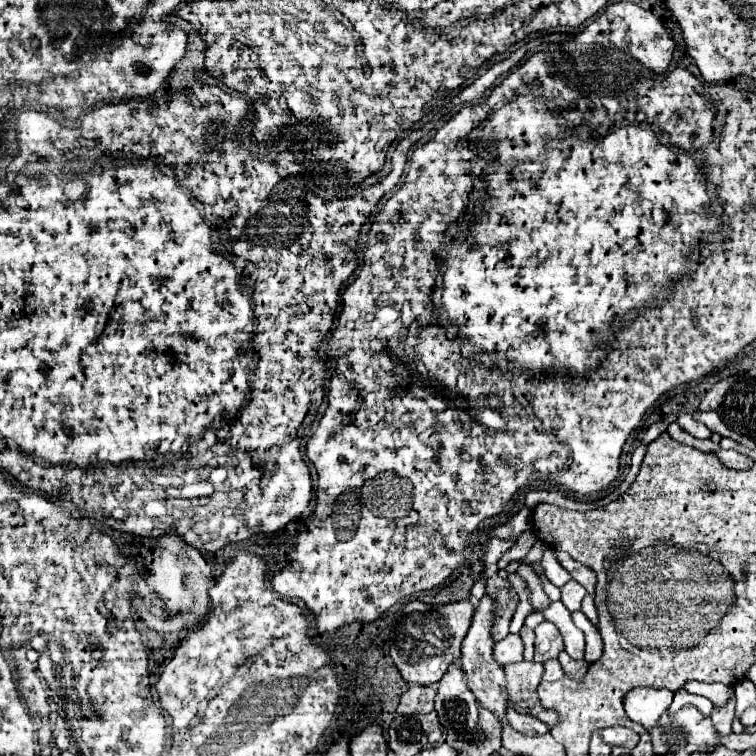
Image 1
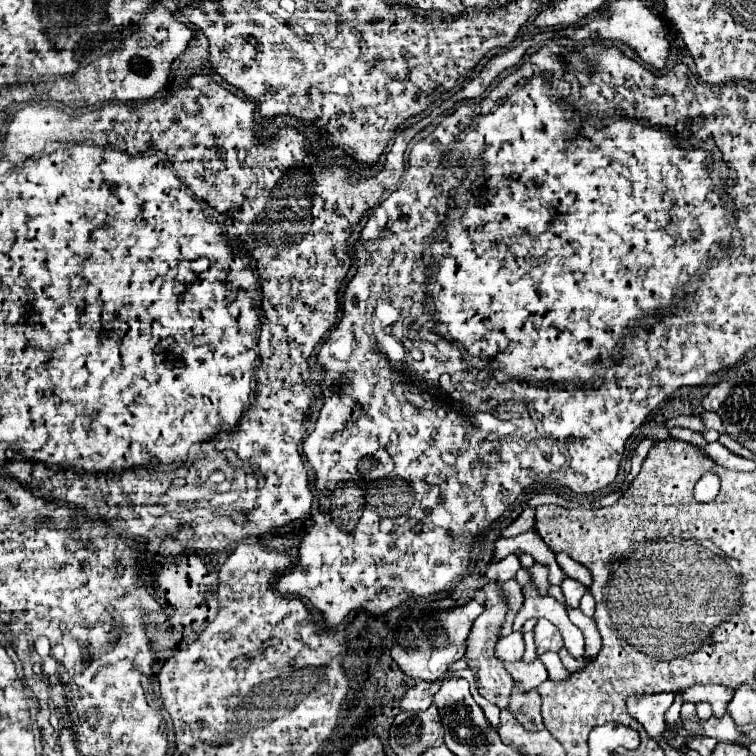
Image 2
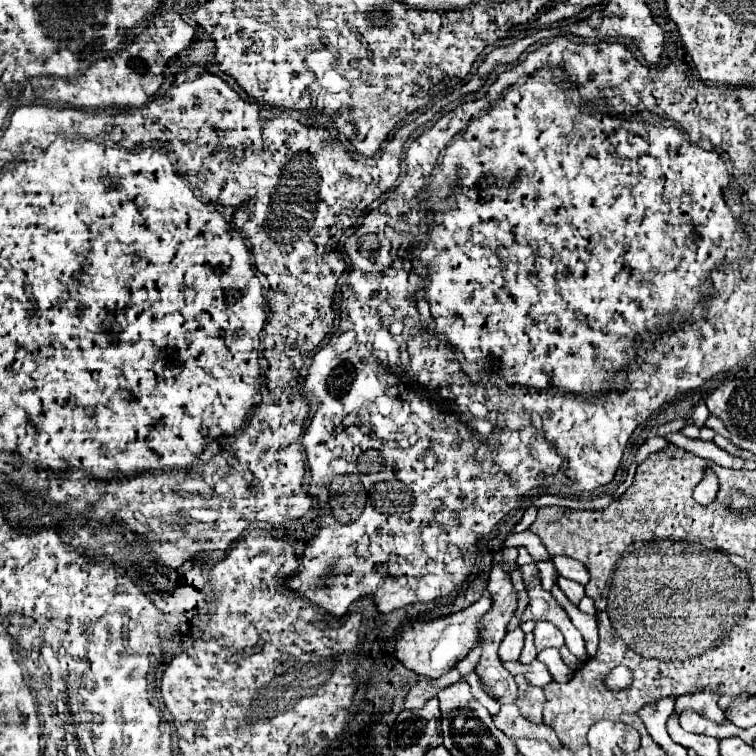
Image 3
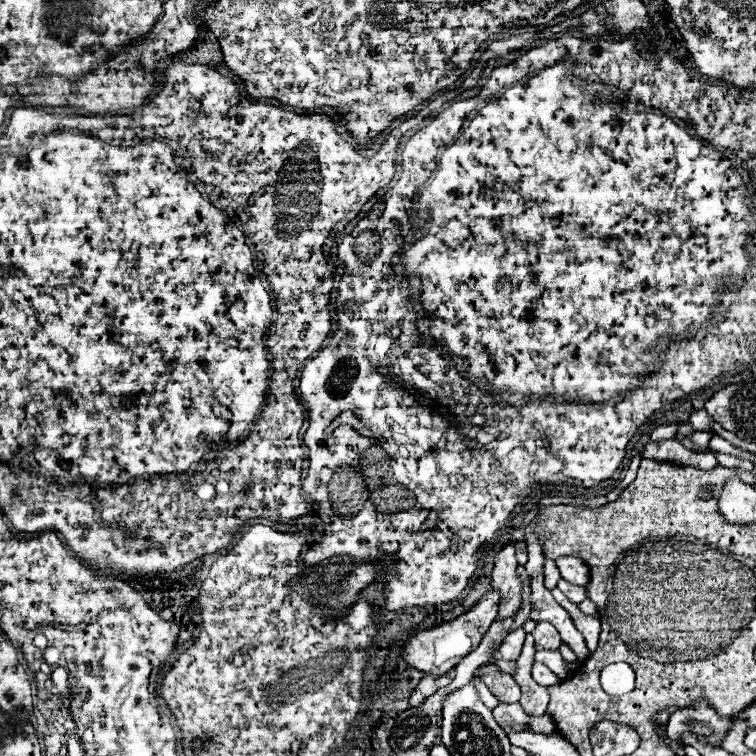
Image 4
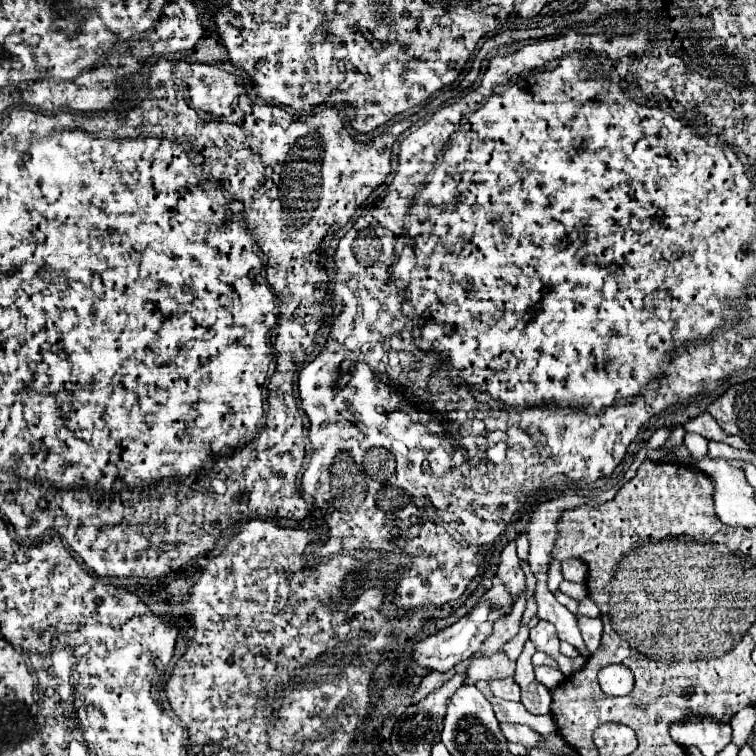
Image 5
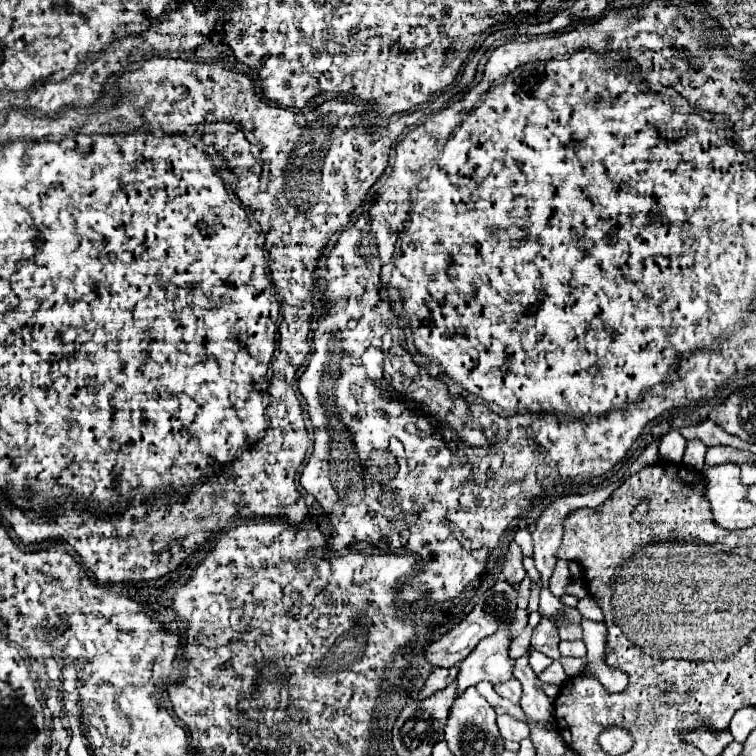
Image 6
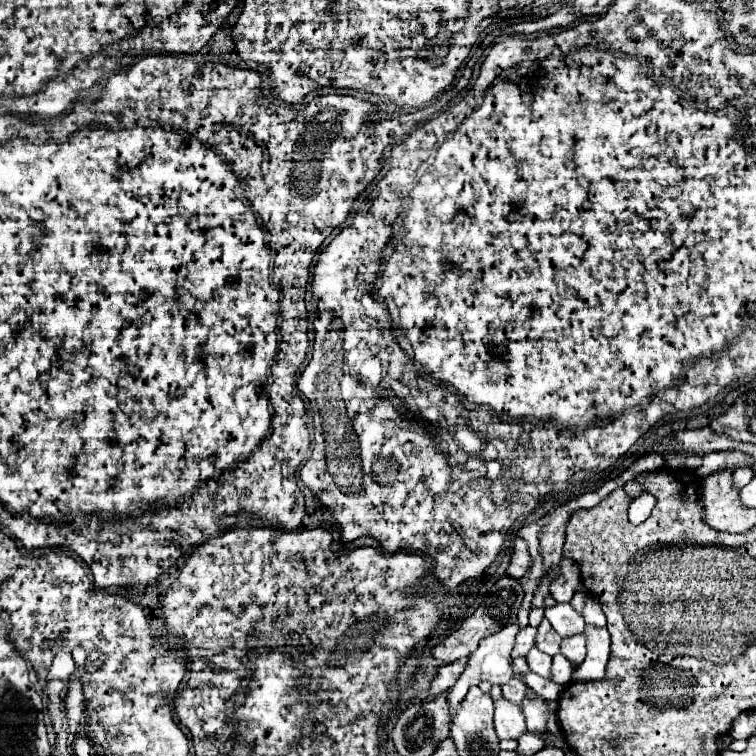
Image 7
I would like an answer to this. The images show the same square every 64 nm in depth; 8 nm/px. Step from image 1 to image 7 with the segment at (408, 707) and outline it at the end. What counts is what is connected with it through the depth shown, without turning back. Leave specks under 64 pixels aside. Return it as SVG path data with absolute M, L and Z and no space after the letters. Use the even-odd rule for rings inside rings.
M464 660L440 666L438 672L436 672L436 676L434 676L434 680L430 682L430 694L438 696L438 694L446 692L448 688L452 688L456 684L458 676L462 674L462 668L464 668Z

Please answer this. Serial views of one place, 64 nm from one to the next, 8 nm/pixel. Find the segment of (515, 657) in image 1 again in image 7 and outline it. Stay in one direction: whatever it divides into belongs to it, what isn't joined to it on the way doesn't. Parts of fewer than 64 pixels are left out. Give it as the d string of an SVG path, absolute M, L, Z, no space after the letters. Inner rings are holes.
M526 626L524 630L520 630L518 636L516 636L516 644L514 644L512 656L526 656L528 650L534 646L534 638L536 638L536 628Z

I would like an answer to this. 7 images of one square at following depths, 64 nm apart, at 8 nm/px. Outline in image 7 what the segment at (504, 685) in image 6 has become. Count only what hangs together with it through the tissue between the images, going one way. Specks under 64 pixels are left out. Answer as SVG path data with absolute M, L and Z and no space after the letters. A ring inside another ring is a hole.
M512 678L510 682L506 682L502 686L502 696L504 696L504 700L518 704L524 698L524 688L526 688L526 684L520 678Z

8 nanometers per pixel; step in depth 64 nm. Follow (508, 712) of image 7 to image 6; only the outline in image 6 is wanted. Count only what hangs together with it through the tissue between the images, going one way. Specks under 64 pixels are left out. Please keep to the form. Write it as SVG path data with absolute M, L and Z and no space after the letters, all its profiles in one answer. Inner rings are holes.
M498 716L498 728L504 740L522 742L524 738L530 738L530 728L526 722L520 722L512 716Z

